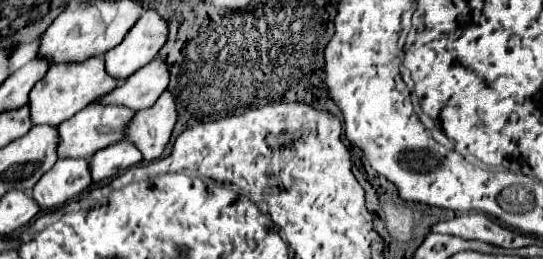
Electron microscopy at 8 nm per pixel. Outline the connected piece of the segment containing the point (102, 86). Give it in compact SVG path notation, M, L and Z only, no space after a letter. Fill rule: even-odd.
M91 56L91 60L83 60L83 64L69 64L69 66L55 64L49 68L47 76L33 86L33 90L29 94L31 120L33 120L33 124L59 126L63 120L69 120L81 108L103 98L103 94L109 94L117 86L119 86L119 78L113 78L107 74L101 56L95 56L95 58Z

